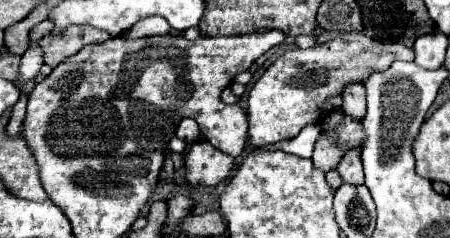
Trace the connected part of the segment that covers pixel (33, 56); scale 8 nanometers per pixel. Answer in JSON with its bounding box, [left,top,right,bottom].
[19,46,43,80]

